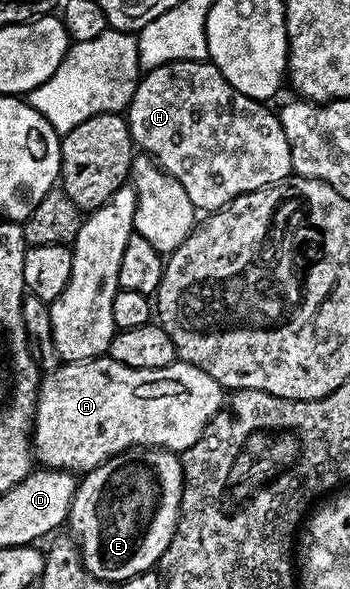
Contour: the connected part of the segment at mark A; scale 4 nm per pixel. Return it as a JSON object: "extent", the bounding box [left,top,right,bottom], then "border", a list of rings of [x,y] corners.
{"extent":[33,356,226,472],"border":[[[102,356],[100,358],[88,358],[86,362],[67,362],[58,365],[56,370],[50,370],[41,379],[41,387],[37,390],[37,411],[33,417],[33,449],[35,458],[42,467],[50,470],[67,470],[70,472],[88,472],[97,466],[102,466],[107,460],[111,460],[117,454],[124,454],[125,451],[134,448],[144,448],[147,446],[159,446],[162,450],[172,450],[174,452],[183,452],[191,448],[201,439],[205,429],[209,426],[209,421],[222,410],[226,405],[226,391],[207,372],[195,368],[191,364],[183,361],[173,362],[170,366],[155,368],[154,370],[140,370],[131,368],[127,364],[117,362],[115,359]]]}

